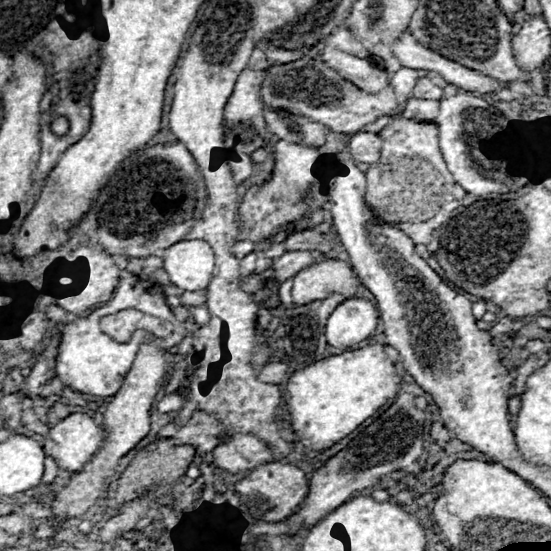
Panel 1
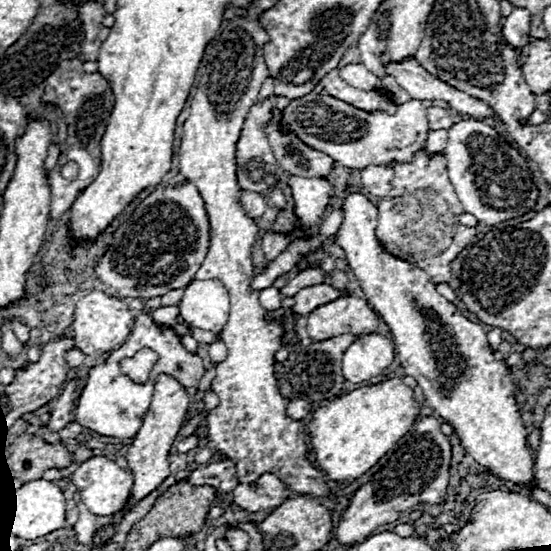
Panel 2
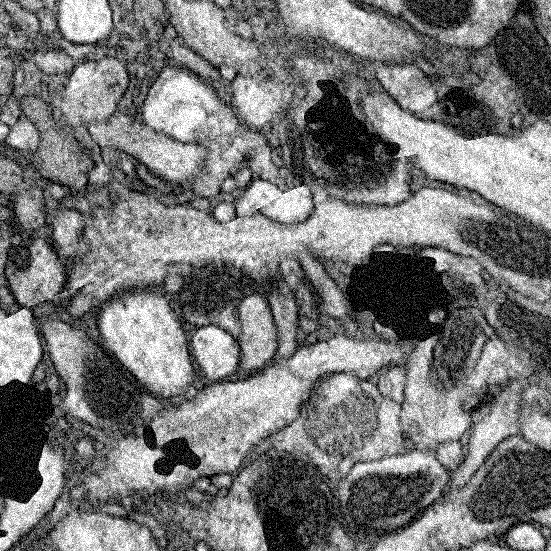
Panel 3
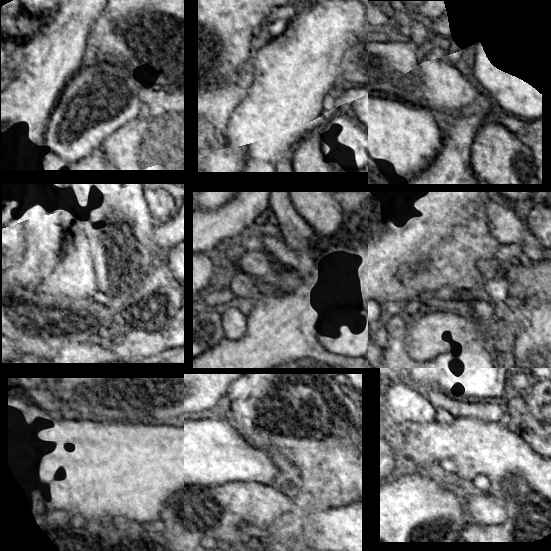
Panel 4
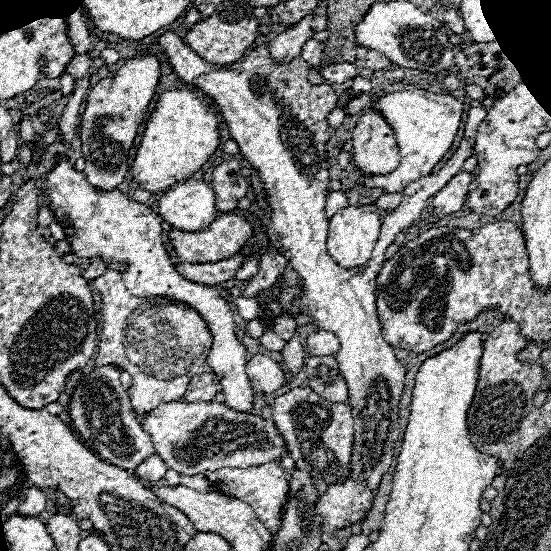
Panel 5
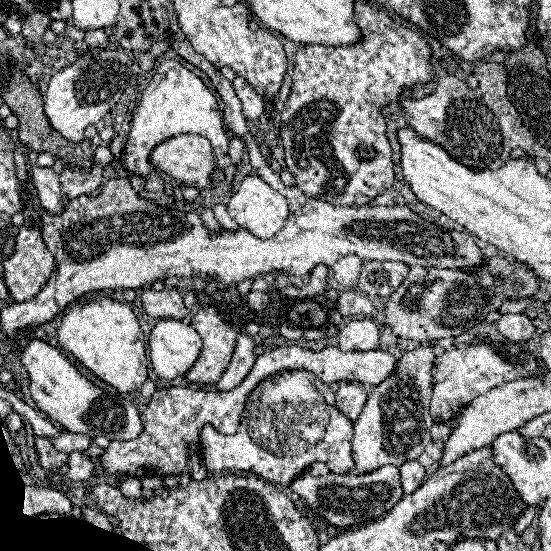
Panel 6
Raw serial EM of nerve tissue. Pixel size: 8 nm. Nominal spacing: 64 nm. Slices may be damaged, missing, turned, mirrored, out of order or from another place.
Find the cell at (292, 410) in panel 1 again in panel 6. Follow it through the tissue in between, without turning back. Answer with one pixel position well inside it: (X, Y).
(106, 337)

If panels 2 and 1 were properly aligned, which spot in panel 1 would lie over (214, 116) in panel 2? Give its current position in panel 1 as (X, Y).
(206, 77)

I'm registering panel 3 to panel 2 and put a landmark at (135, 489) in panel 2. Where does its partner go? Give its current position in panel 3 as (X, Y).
(92, 115)

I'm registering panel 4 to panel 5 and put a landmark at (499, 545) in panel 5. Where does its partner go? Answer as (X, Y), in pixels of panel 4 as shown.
(71, 538)

